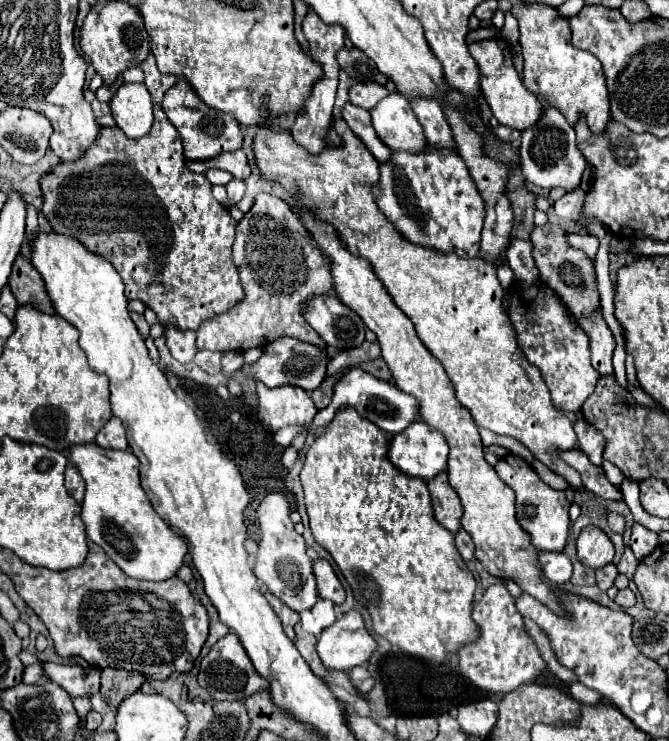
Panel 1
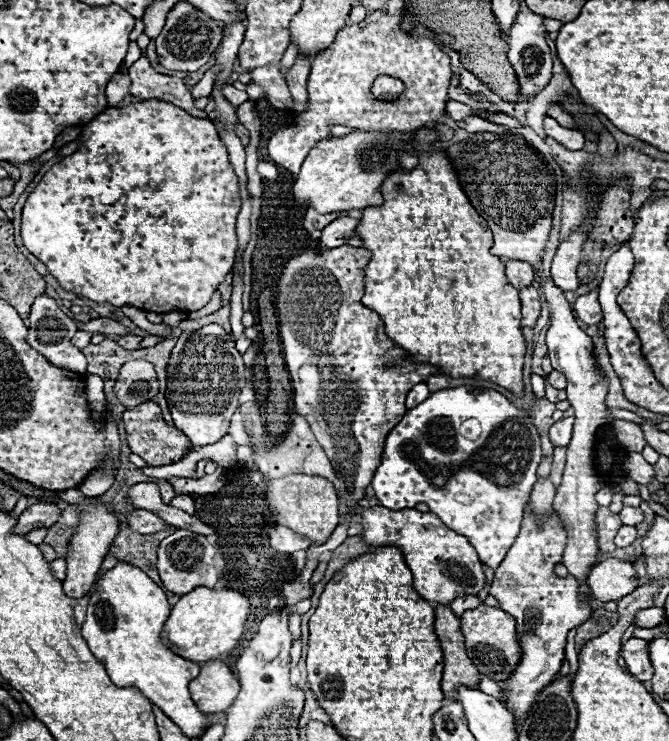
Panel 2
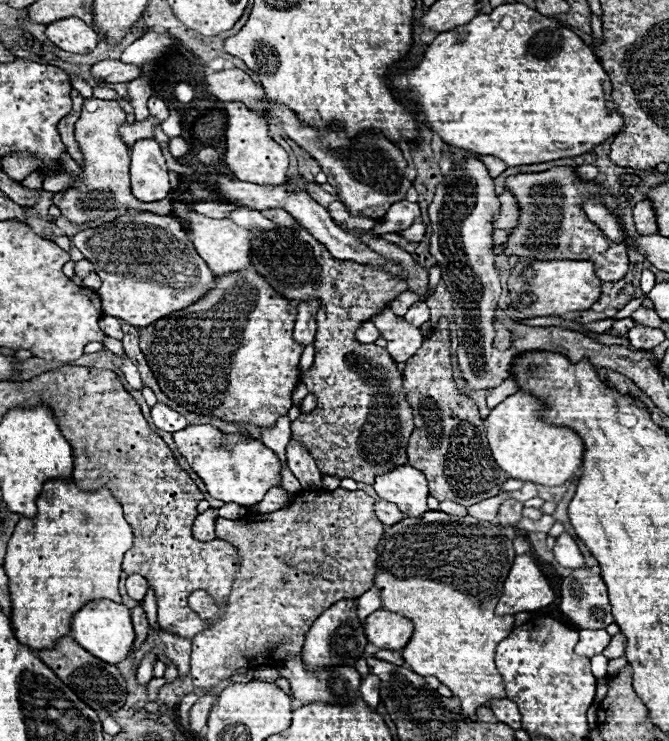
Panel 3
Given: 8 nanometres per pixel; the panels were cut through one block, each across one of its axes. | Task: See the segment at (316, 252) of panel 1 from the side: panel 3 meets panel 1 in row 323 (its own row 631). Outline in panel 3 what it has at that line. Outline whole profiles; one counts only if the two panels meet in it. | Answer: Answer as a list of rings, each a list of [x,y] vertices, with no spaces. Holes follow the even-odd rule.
[[[300,490],[288,506],[266,514],[262,522],[252,522],[252,516],[242,516],[238,520],[216,518],[216,538],[234,544],[242,564],[226,606],[216,606],[206,592],[194,592],[188,602],[204,620],[218,616],[208,632],[200,632],[200,636],[194,636],[192,640],[190,666],[194,688],[212,690],[220,686],[220,682],[230,680],[240,668],[254,670],[260,666],[280,666],[300,652],[308,628],[324,610],[340,600],[360,598],[372,586],[372,576],[376,574],[376,544],[384,532],[372,504],[374,500],[362,490]]]

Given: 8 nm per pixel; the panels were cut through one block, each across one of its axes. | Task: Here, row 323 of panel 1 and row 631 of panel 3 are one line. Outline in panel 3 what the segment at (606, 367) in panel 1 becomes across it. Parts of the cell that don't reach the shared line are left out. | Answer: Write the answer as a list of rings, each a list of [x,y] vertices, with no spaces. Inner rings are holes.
[[[580,630],[580,640],[574,648],[576,654],[592,658],[596,654],[602,654],[602,650],[608,646],[610,642],[610,634],[606,630]]]

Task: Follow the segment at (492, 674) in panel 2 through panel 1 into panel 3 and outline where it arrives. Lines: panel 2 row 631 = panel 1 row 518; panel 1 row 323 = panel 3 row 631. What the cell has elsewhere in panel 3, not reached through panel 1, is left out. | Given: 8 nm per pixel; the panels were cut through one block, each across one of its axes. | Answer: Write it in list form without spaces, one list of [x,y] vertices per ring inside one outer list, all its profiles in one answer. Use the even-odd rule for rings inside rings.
[[[376,610],[366,618],[364,634],[370,644],[382,650],[402,650],[412,636],[412,622],[396,616],[394,612]]]

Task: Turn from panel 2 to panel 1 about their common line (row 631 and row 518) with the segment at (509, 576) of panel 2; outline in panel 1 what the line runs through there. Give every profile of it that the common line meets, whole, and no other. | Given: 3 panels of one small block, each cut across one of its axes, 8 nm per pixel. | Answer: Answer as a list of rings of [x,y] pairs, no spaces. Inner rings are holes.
[[[508,454],[506,458],[500,458],[494,466],[500,480],[510,486],[516,494],[516,512],[518,512],[518,524],[530,534],[530,542],[536,550],[542,552],[562,552],[566,546],[566,538],[570,532],[570,502],[562,490],[554,490],[548,484],[544,484],[530,464],[526,464],[522,458]]]

